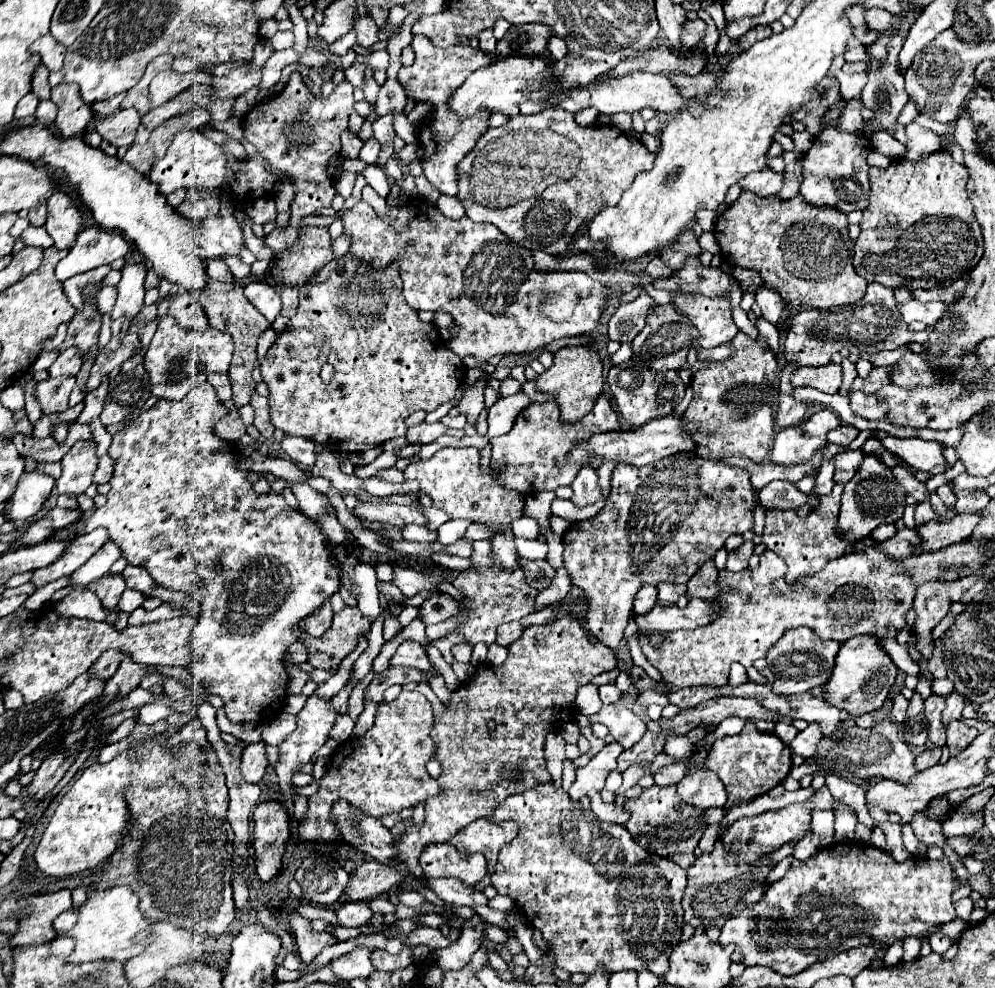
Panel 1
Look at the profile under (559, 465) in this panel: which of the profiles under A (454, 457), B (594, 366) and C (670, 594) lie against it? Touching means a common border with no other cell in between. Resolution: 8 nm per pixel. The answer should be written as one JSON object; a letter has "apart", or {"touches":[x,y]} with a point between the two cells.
{"A":{"touches":[505,485]},"B":{"touches":[578,418]},"C":"apart"}

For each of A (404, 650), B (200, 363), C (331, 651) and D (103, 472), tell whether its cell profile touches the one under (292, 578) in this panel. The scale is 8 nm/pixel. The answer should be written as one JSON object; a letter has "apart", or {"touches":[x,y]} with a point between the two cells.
{"A":"apart","B":{"touches":[185,395]},"C":{"touches":[292,632]},"D":{"touches":[114,466]}}

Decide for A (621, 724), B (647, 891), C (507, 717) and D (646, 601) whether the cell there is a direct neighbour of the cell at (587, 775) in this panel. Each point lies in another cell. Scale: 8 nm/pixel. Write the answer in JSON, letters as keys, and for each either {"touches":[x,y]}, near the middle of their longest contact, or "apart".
{"A":{"touches":[620,744]},"B":{"touches":[571,799]},"C":"apart","D":"apart"}

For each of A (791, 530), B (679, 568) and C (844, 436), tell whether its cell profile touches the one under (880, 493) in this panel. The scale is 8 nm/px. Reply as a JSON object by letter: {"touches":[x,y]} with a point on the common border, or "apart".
{"A":{"touches":[838,519]},"B":"apart","C":"apart"}

